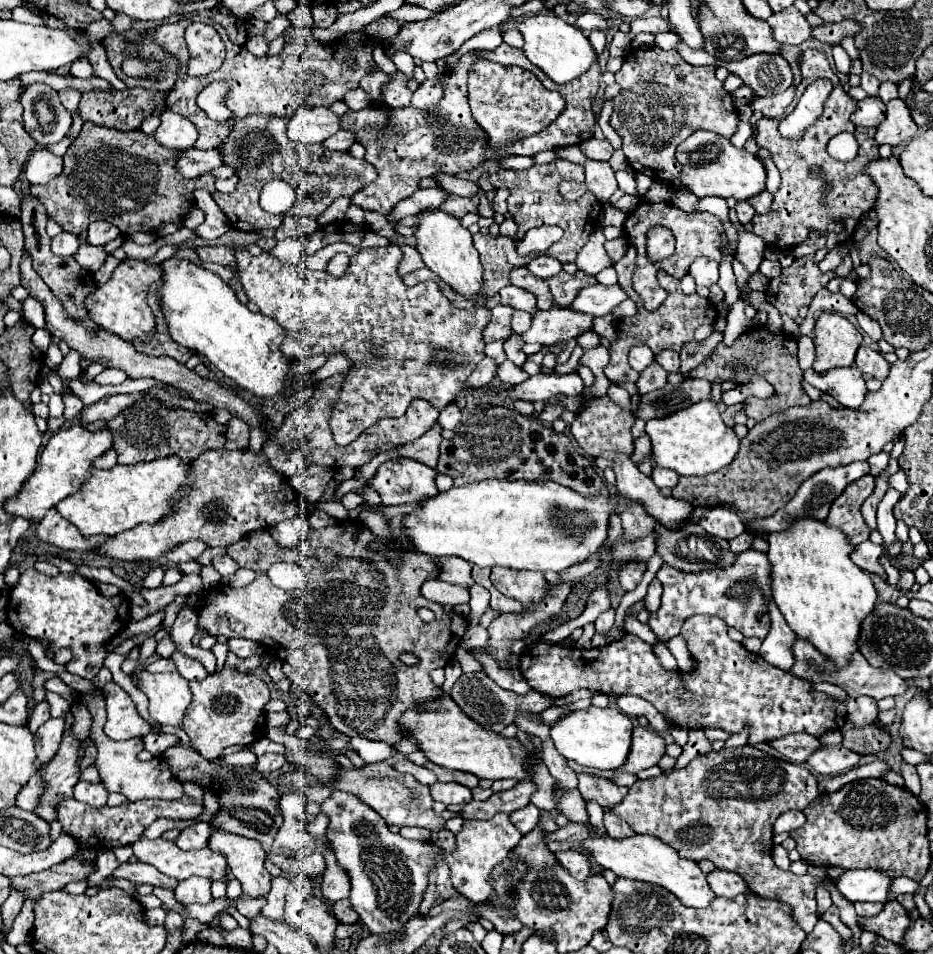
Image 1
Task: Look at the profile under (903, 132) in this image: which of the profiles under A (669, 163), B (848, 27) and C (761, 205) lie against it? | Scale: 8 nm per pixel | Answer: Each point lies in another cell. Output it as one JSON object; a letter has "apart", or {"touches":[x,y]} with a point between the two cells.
{"A":"apart","B":"apart","C":"apart"}

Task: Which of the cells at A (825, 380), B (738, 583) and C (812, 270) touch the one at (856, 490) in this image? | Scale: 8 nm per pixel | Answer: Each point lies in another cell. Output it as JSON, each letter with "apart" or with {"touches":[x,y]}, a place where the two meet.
{"A":"apart","B":"apart","C":"apart"}

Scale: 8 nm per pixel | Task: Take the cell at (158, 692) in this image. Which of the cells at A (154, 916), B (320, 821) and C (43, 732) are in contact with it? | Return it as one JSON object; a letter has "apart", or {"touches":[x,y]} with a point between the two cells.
{"A":"apart","B":"apart","C":"apart"}

